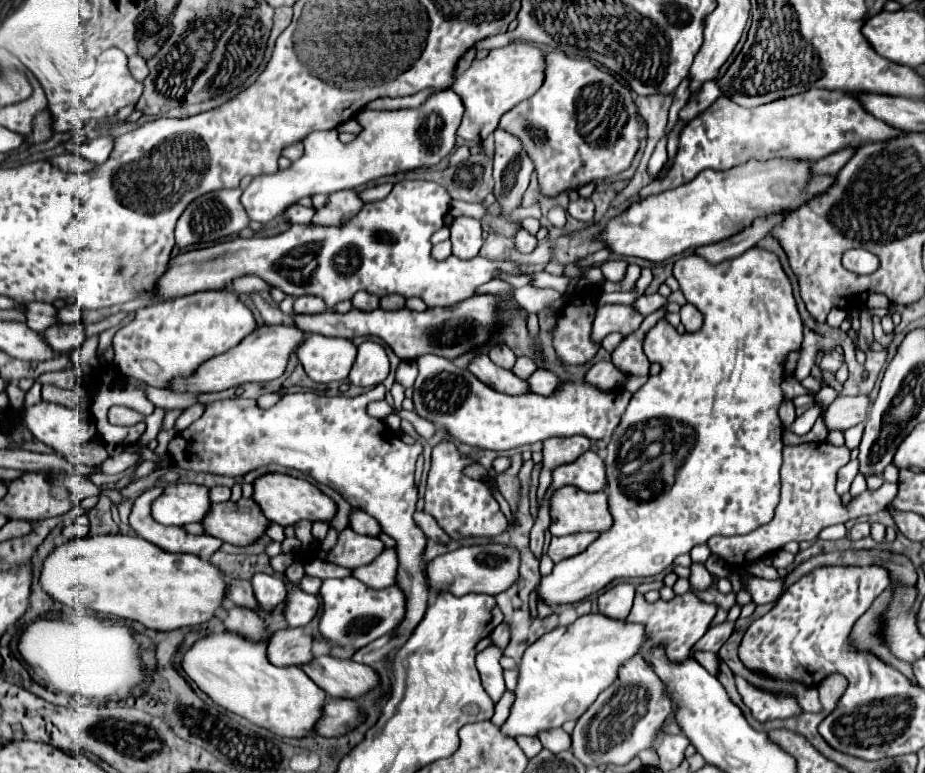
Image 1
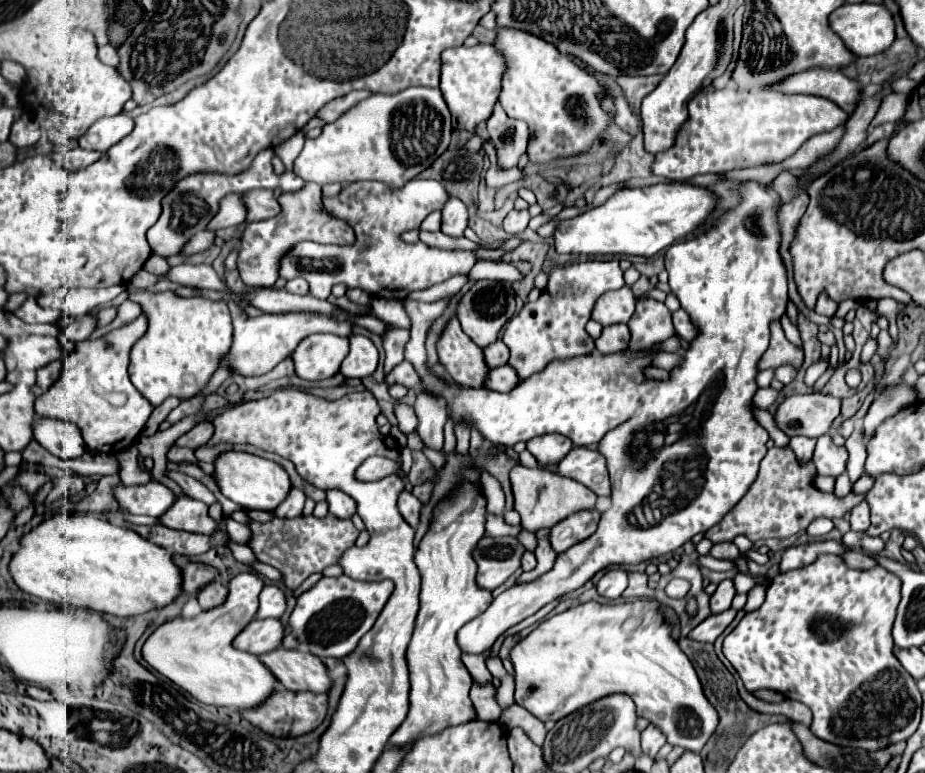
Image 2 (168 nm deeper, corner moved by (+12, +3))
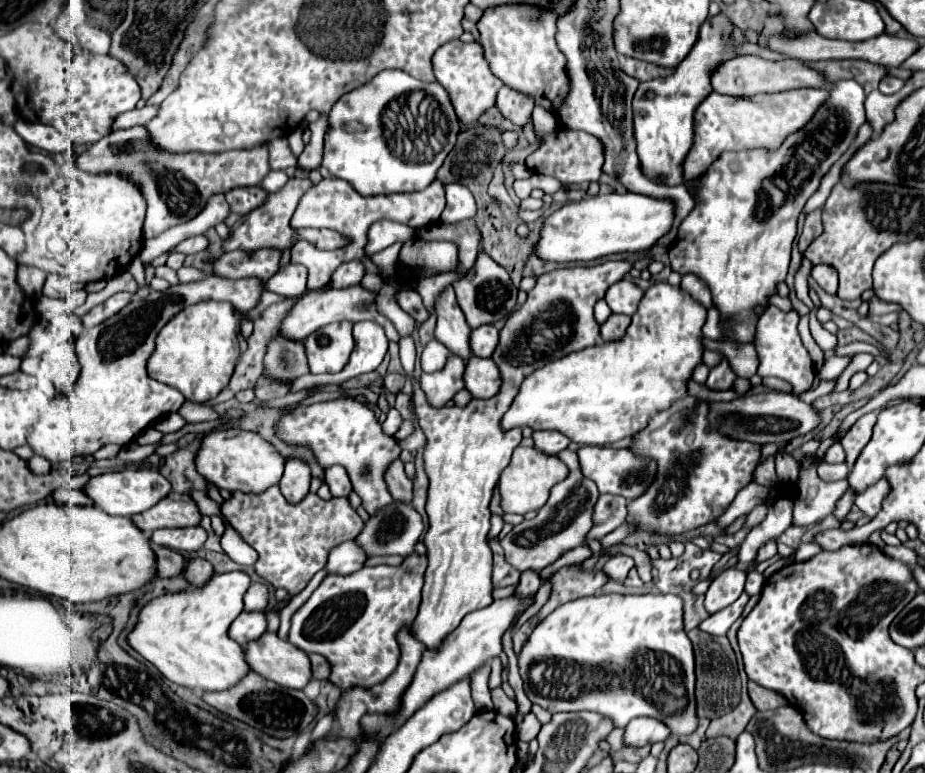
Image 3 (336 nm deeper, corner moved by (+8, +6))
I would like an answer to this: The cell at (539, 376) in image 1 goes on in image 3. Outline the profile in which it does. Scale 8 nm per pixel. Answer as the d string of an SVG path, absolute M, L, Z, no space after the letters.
M476 355L468 359L462 379L466 381L466 389L472 393L472 397L478 399L492 397L500 387L498 367L492 363L492 359L482 359Z

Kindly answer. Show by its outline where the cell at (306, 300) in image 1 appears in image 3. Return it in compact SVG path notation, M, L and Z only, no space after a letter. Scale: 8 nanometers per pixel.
M288 263L276 275L272 275L265 283L265 291L272 291L284 297L296 297L306 291L306 267L298 263Z

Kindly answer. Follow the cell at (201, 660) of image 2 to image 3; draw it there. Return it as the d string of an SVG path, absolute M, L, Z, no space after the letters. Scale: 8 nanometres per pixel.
M230 571L222 575L210 577L210 583L202 587L190 587L176 593L164 593L160 597L150 599L138 613L138 621L128 633L128 645L140 653L146 661L150 661L166 679L176 685L200 689L200 691L224 691L226 687L236 685L248 671L248 663L244 661L244 649L228 637L230 623L242 613L244 609L244 593L250 587L250 577L242 571Z

